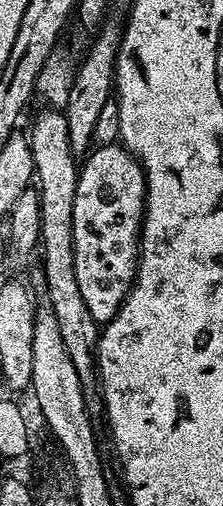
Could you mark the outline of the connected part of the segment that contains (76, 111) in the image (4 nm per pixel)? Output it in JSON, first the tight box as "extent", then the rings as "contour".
{"extent":[65,19,124,154],"contour":[[[108,19],[94,33],[94,36],[96,35],[95,41],[92,42],[91,49],[87,52],[87,57],[85,55],[82,57],[81,63],[76,70],[72,89],[69,91],[65,115],[69,126],[71,150],[76,154],[86,153],[92,147],[97,118],[101,118],[101,110],[104,109],[107,100],[112,99],[113,96],[115,60],[119,57],[119,43],[123,41],[124,25],[120,21],[118,24],[117,21],[110,20]]]}

